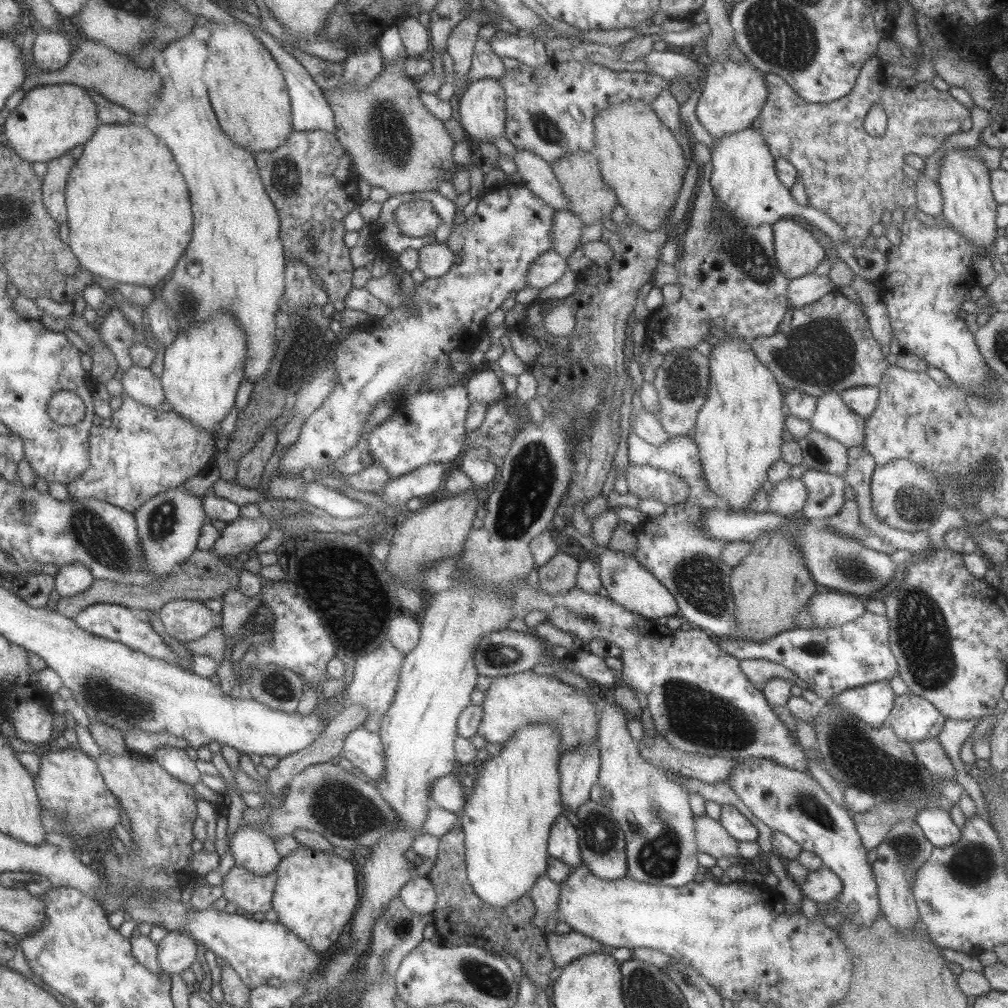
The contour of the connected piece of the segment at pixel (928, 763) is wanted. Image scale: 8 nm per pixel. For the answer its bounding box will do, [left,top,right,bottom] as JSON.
[910,738,955,781]

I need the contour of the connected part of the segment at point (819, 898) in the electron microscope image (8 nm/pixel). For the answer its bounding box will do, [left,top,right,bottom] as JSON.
[800,866,842,907]

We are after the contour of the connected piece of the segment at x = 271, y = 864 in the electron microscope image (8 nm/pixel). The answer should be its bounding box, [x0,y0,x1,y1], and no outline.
[229,824,281,876]

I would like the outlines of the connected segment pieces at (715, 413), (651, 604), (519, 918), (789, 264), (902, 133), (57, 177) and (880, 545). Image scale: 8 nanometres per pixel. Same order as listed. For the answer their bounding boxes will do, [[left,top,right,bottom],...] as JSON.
[[693,336,784,510],[597,550,678,621],[426,826,554,990],[772,218,824,280],[750,56,972,248],[40,151,74,225],[819,499,896,555]]

